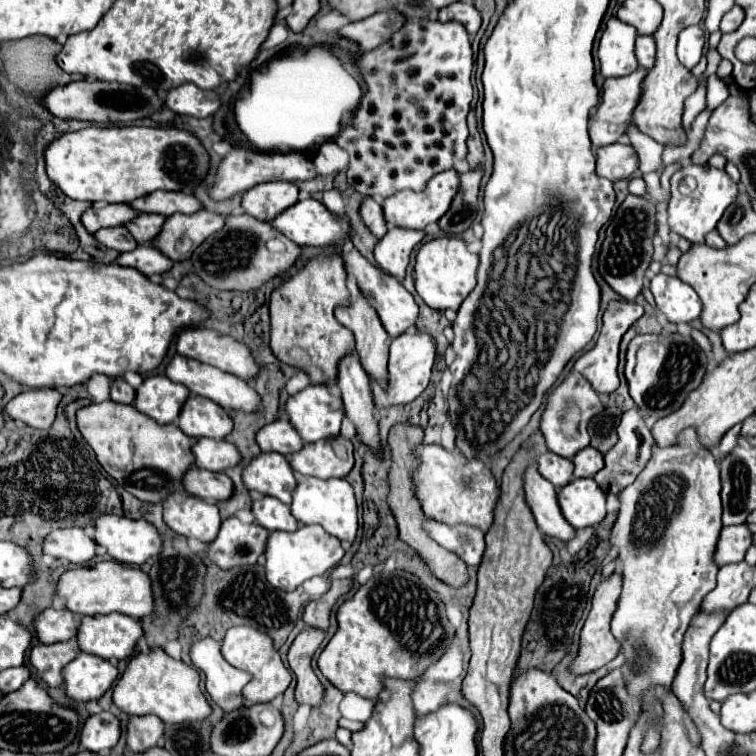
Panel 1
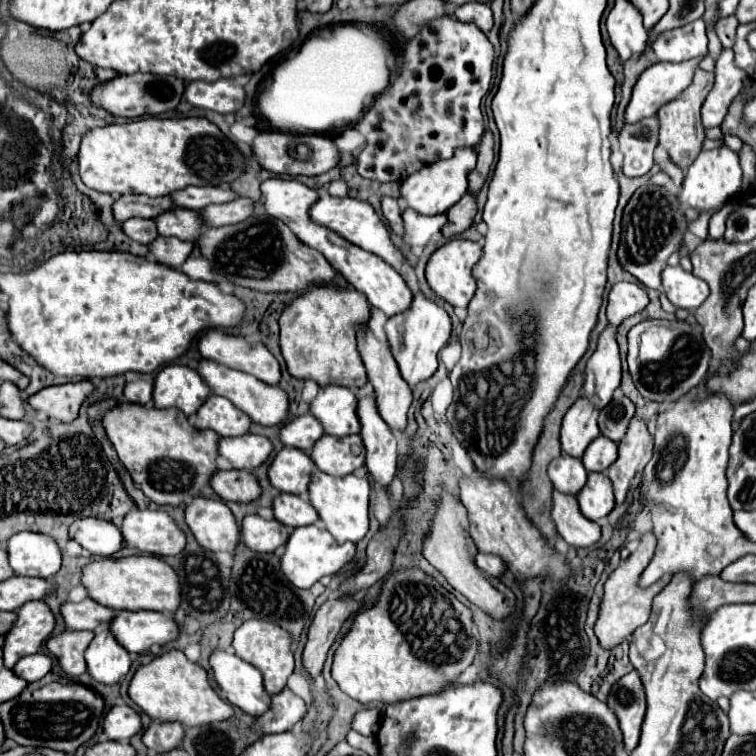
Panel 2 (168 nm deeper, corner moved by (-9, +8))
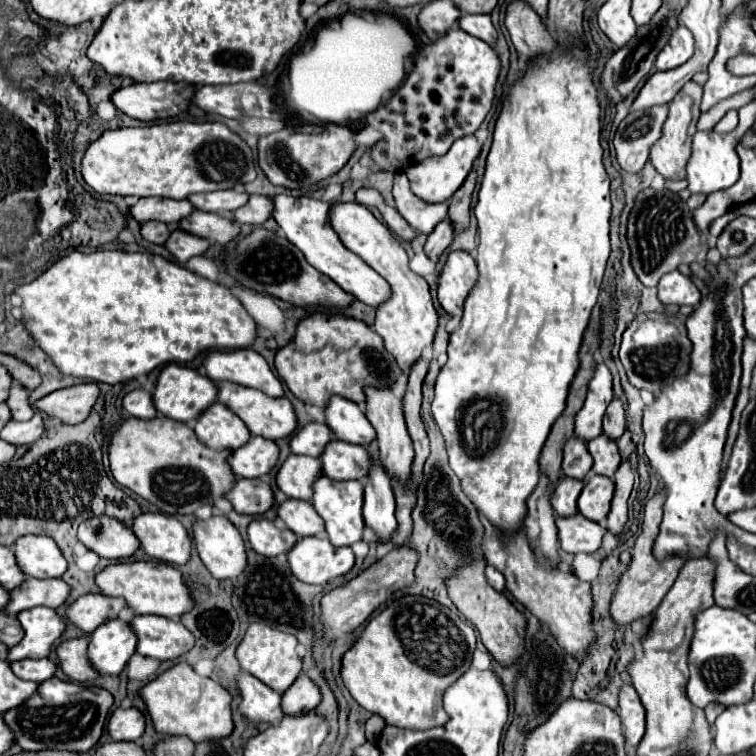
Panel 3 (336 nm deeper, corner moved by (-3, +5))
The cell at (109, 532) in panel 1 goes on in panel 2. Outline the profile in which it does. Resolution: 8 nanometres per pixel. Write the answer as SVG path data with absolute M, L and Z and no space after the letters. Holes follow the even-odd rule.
M131 510L121 524L121 532L125 544L153 556L175 556L187 544L185 532L161 510Z

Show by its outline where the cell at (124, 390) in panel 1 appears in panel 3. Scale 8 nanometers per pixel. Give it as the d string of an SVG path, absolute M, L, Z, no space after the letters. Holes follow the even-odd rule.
M133 389L123 397L123 407L127 409L129 415L139 417L139 419L151 419L153 415L157 415L157 409L151 401L151 393L143 391L143 389Z

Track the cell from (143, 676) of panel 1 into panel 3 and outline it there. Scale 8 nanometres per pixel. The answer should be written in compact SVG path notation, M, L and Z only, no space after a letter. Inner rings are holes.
M177 663L141 687L141 699L161 735L185 735L191 741L221 739L233 731L231 695L213 679L197 675L187 663Z

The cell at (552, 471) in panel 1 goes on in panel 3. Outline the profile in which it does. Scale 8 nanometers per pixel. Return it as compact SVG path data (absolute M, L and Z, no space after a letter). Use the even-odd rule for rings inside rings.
M561 477L553 495L551 495L551 505L559 515L575 515L577 513L577 497L583 489L581 479L573 477Z

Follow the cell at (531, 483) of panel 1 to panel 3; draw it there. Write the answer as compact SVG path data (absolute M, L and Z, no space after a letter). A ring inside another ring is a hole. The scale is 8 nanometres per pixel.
M555 515L555 523L559 529L561 549L567 553L593 553L599 549L605 529L599 523L587 521L583 515L561 517Z

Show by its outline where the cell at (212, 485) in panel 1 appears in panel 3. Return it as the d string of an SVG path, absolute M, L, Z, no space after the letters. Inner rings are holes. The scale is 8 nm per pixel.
M235 477L233 487L225 493L225 499L233 505L237 513L265 513L273 505L273 491L261 479L241 479Z

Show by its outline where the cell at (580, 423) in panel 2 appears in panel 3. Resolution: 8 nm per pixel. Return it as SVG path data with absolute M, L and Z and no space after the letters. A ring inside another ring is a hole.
M571 437L563 447L563 475L583 479L591 469L591 455L587 451L587 441L581 437Z

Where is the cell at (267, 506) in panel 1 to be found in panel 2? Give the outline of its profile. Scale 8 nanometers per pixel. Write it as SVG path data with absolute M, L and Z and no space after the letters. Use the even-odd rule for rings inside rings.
M279 494L273 502L273 512L275 518L289 528L319 522L319 514L315 514L315 508L307 502L307 498L295 494Z

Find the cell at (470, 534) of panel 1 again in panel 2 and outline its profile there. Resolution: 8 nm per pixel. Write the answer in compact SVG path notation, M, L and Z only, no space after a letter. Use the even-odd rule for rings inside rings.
M477 554L477 566L485 572L485 574L489 574L489 576L493 576L493 578L501 578L505 572L507 572L507 566L505 566L505 562L501 560L501 558L497 558L497 556L491 556L491 554Z

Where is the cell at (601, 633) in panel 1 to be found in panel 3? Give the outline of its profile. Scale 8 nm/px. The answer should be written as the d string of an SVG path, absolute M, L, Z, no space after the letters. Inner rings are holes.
M663 491L647 501L645 511L643 511L641 533L639 533L639 537L633 545L633 551L631 551L631 563L629 563L627 571L617 581L617 589L613 593L613 601L611 601L611 609L609 609L611 619L617 627L625 627L625 625L631 625L637 619L649 617L657 609L657 605L663 601L665 593L675 583L675 579L679 575L679 569L685 563L685 559L679 559L679 557L669 557L663 563L657 563L657 559L651 553L653 541L659 535L659 523L661 523L661 515L663 515L663 511L661 511L663 501L665 501Z

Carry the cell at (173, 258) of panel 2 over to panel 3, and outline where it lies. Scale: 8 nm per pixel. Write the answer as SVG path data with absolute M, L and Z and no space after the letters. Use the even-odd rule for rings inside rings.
M177 229L171 231L169 239L165 241L167 251L177 259L181 267L185 267L191 257L203 255L209 245L209 241L201 241L201 237L189 237L189 233L181 233Z

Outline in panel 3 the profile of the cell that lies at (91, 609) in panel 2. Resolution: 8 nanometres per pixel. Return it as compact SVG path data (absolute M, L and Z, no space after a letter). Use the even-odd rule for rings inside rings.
M83 595L73 601L67 609L67 619L79 627L83 633L93 633L99 625L109 619L115 619L117 613L125 607L123 599L103 597L103 595Z

